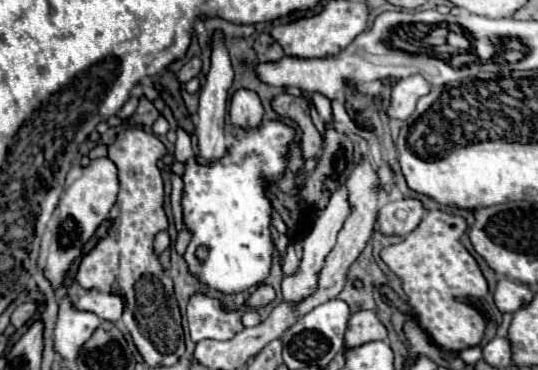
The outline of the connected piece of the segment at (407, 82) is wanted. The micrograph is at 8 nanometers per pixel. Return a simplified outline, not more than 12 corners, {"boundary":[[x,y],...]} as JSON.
{"boundary":[[422,76],[392,86],[388,118],[410,118],[418,98],[430,92]]}

